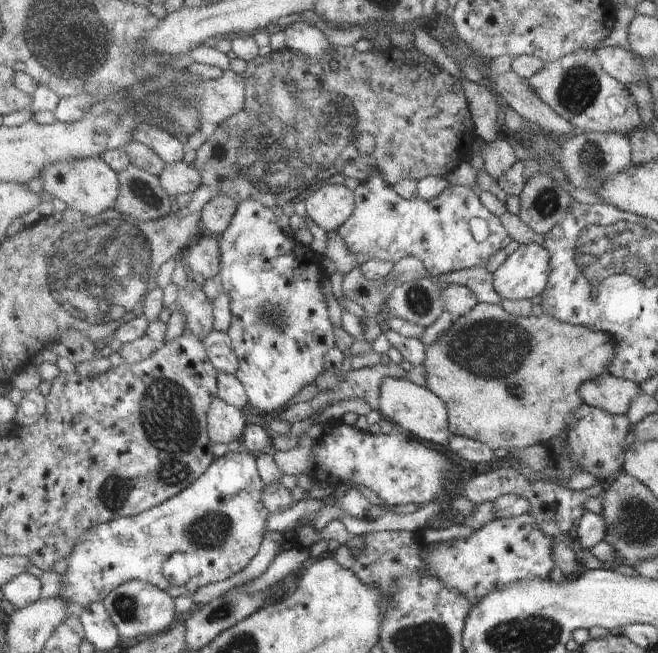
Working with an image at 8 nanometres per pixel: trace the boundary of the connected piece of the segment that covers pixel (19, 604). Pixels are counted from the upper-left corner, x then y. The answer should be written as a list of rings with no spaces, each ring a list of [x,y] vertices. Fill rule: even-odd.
[[[23,573],[12,578],[1,588],[5,599],[17,610],[23,610],[29,605],[40,601],[43,584],[41,580],[31,575]]]

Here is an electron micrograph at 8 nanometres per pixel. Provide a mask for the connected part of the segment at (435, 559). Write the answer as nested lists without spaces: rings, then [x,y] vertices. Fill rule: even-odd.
[[[525,513],[513,518],[495,519],[469,538],[441,541],[425,554],[425,564],[431,576],[437,576],[447,588],[457,588],[463,596],[467,596],[472,606],[477,606],[489,592],[517,584],[519,580],[547,580],[556,566],[553,560],[555,540],[539,528],[533,514]]]

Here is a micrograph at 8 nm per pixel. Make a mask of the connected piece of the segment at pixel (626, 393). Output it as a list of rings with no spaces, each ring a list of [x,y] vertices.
[[[609,372],[583,382],[580,395],[585,403],[609,414],[629,414],[631,404],[641,394],[636,382],[611,375]]]

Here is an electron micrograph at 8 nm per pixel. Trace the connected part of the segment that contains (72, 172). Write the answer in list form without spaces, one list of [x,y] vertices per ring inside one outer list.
[[[87,156],[85,160],[73,160],[73,162],[61,162],[61,164],[49,164],[39,174],[39,180],[43,182],[43,192],[63,201],[67,208],[77,209],[89,217],[99,216],[105,210],[113,209],[113,204],[121,192],[118,172],[99,156],[95,158]]]

